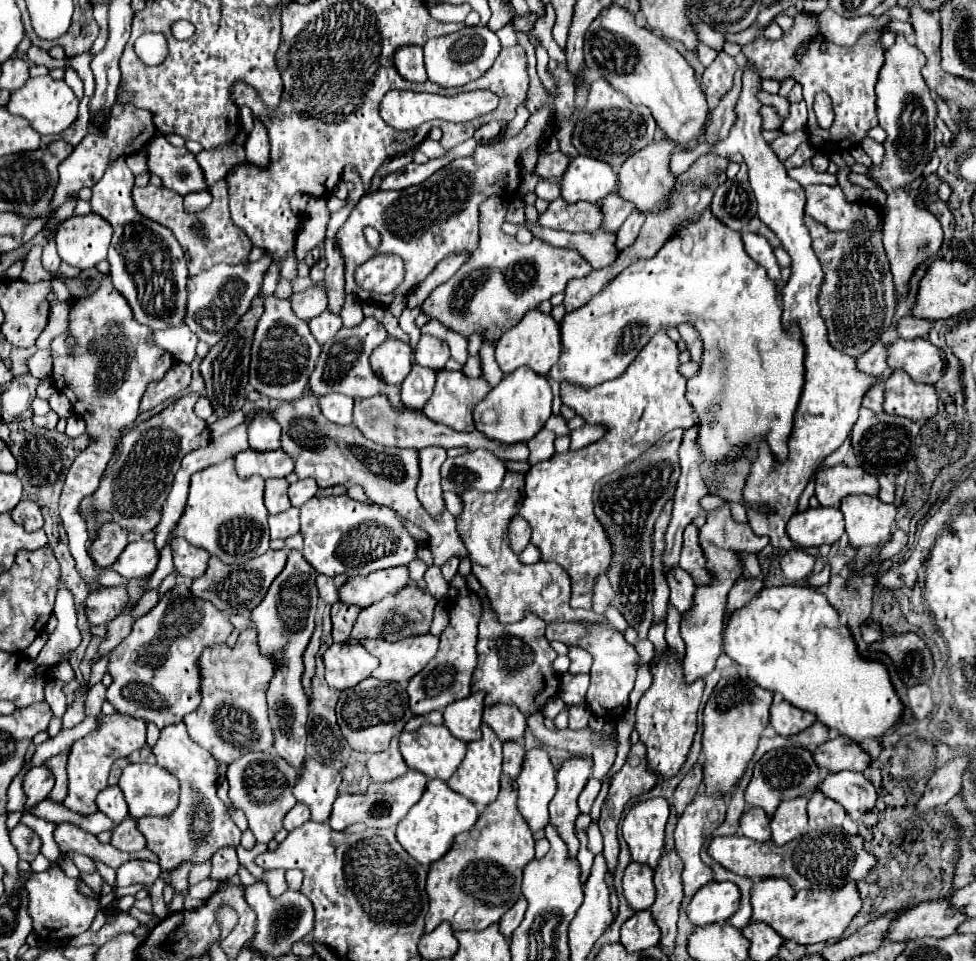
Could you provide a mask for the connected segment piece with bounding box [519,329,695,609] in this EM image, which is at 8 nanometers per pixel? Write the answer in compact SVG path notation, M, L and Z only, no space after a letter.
M659 329L649 343L639 351L637 359L627 367L627 371L613 379L605 381L603 385L597 385L595 389L575 389L573 385L561 383L561 401L569 405L571 409L579 411L579 415L587 423L603 423L607 427L607 435L599 439L597 443L591 443L579 451L567 451L557 453L547 461L541 461L533 465L527 471L525 481L525 501L519 509L519 515L531 525L531 543L541 549L543 561L555 561L559 563L571 577L571 607L583 607L591 609L593 605L593 587L601 573L609 571L609 563L613 559L613 545L607 537L605 527L599 523L599 519L593 513L591 505L591 491L599 479L605 475L617 471L639 457L645 449L649 449L655 441L659 441L665 433L683 427L689 429L695 423L695 411L691 403L685 397L687 391L687 379L679 373L679 349L677 343L669 339L665 329Z

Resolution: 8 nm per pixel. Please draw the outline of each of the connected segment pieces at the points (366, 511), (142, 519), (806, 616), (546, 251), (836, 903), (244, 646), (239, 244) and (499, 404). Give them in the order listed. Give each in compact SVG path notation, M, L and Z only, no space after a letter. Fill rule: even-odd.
M329 495L329 497L311 497L301 507L301 533L305 537L303 543L303 557L315 567L321 575L341 575L357 577L367 575L379 569L397 567L397 565L409 565L415 559L417 553L417 541L407 531L403 517L383 505L365 505L361 501L351 499L349 495Z
M187 393L169 403L161 413L121 435L99 489L91 497L85 497L79 507L79 515L85 519L91 539L97 537L97 529L105 523L117 523L123 529L141 535L157 527L181 459L211 441L209 425L197 417L193 409L199 397L199 393ZM93 511L97 511L97 517L91 515Z
M783 585L783 587L767 587L767 589L761 589L761 591L751 599L751 603L749 603L747 607L743 607L739 613L733 613L733 617L731 617L731 621L729 621L729 627L727 627L725 635L723 635L723 639L725 639L723 651L725 651L735 663L739 663L741 667L745 667L747 673L749 673L749 677L751 677L759 687L763 687L763 689L767 689L767 691L771 691L771 693L779 693L787 703L791 703L791 705L795 705L795 707L799 707L799 709L803 709L803 711L815 713L817 719L823 721L823 725L825 725L827 729L835 729L839 735L847 735L847 737L853 739L855 743L863 743L865 739L881 739L881 737L883 737L895 723L899 723L899 719L903 717L903 703L901 703L901 699L899 699L899 695L897 695L897 691L895 691L895 687L893 687L893 683L891 683L891 677L889 677L887 667L885 667L881 661L871 661L871 659L865 659L865 657L859 655L859 649L857 649L855 641L853 641L853 635L851 635L849 625L845 625L845 623L839 619L837 611L835 611L833 605L827 601L827 597L825 597L823 593L819 593L819 591L815 591L815 589L809 589L809 587L803 587L803 585Z
M489 197L481 205L479 249L475 249L463 267L447 283L439 285L421 307L427 317L441 321L451 331L461 333L463 337L477 333L485 343L497 343L507 329L521 321L523 313L537 309L541 301L565 291L565 285L571 279L585 277L591 271L591 265L587 265L573 249L553 247L539 239L521 245L515 237L505 235L501 225L505 223L507 207L509 203L499 197Z
M761 879L755 881L751 889L753 921L763 921L771 925L783 939L793 939L801 945L813 945L829 939L839 939L847 925L861 909L861 897L855 885L845 885L835 893L815 893L815 891L795 891L785 879Z
M255 629L241 631L233 649L227 645L215 645L205 649L203 657L199 657L203 703L183 721L191 739L197 745L203 745L203 749L207 749L217 761L231 765L245 753L267 753L273 749L275 735L267 719L265 695L271 675L275 675L275 665L277 661L273 657L261 655Z
M221 179L219 183L215 183L211 187L211 197L213 197L211 205L203 211L197 211L197 213L185 211L182 196L165 189L165 187L155 187L151 183L147 187L135 187L131 191L131 197L133 197L137 213L141 213L143 217L173 231L173 235L177 237L177 241L181 243L181 247L185 251L189 275L197 275L217 263L239 265L249 259L251 243L247 241L245 233L241 229L237 229L231 223L231 219L227 219L227 205L225 205L229 199L227 179Z
M519 367L505 375L497 387L493 387L487 397L475 407L473 419L481 433L501 443L529 441L539 433L545 421L551 417L551 385L545 375L531 371L529 367Z

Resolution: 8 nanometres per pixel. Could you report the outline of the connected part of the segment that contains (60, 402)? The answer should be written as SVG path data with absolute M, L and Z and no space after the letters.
M57 390L51 395L49 405L51 405L51 409L53 409L53 411L55 411L55 413L57 413L61 419L67 419L67 417L73 413L69 399L64 393L61 393L61 391Z

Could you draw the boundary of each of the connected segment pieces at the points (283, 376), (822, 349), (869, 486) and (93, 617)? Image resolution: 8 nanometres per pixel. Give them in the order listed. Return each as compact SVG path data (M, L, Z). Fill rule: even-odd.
M269 295L265 299L265 313L257 323L251 347L251 365L249 365L251 387L271 399L281 401L299 399L303 397L303 375L305 379L307 375L311 375L319 353L321 347L317 345L315 337L311 337L307 323L299 321L299 317L291 313L291 303L279 301L273 295Z
M747 63L743 69L743 89L739 95L739 101L735 105L735 123L731 127L731 133L727 139L723 139L715 145L705 140L705 129L701 133L699 143L689 143L687 151L675 149L671 153L669 169L673 175L685 173L689 167L701 155L709 152L719 155L735 155L741 153L745 159L745 165L749 169L749 181L757 199L757 215L759 219L775 231L775 235L781 239L783 249L791 255L791 279L783 287L783 325L797 325L801 331L801 341L805 345L805 385L799 399L799 407L795 411L795 423L789 437L789 457L785 461L779 461L771 455L767 441L759 443L759 455L753 461L751 473L747 477L745 485L745 501L747 501L747 519L751 521L751 527L757 535L767 535L771 539L771 545L779 551L793 549L793 541L785 533L785 525L789 517L795 513L797 499L803 493L813 469L839 445L845 441L849 431L853 429L857 421L857 413L861 409L865 393L877 385L877 377L861 371L857 367L857 357L849 357L845 353L839 353L833 349L827 341L827 329L823 319L819 317L817 307L817 293L819 285L823 281L823 271L817 255L811 249L811 237L807 233L807 227L803 225L803 207L805 207L805 191L803 187L789 179L787 169L783 161L773 153L769 143L761 135L763 119L759 115L761 101L757 99L757 93L761 91L761 75L753 63ZM759 505L767 505L767 513L759 513Z
M835 465L817 473L815 497L823 507L839 507L839 501L847 495L879 495L879 483L875 475L865 473L861 467Z
M125 587L101 589L99 593L89 593L85 613L91 625L109 625L115 617L125 613L129 607L129 597Z

